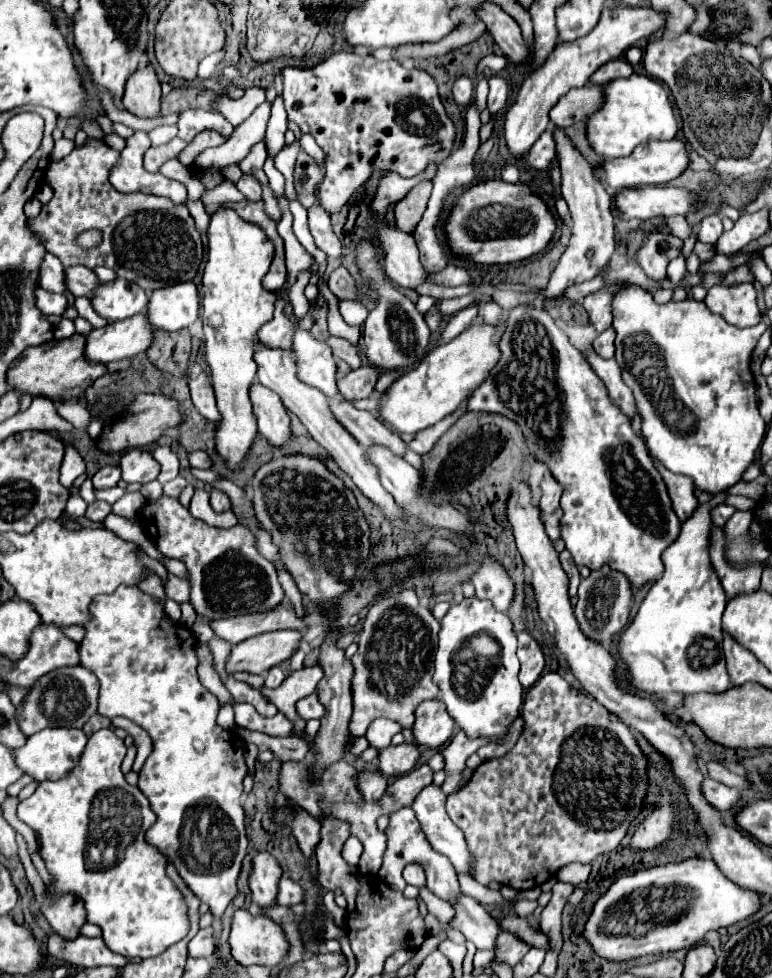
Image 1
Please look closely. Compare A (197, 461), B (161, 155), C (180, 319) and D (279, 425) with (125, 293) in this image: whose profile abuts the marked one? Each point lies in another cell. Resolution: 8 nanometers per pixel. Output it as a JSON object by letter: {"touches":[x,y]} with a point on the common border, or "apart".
{"A":"apart","B":"apart","C":{"touches":[146,302]},"D":"apart"}

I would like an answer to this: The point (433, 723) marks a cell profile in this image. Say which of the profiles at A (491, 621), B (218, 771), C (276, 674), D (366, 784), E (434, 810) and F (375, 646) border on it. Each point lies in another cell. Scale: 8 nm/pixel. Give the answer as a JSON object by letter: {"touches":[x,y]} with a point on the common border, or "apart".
{"A":{"touches":[447,710]},"B":"apart","C":"apart","D":"apart","E":"apart","F":{"touches":[418,707]}}

